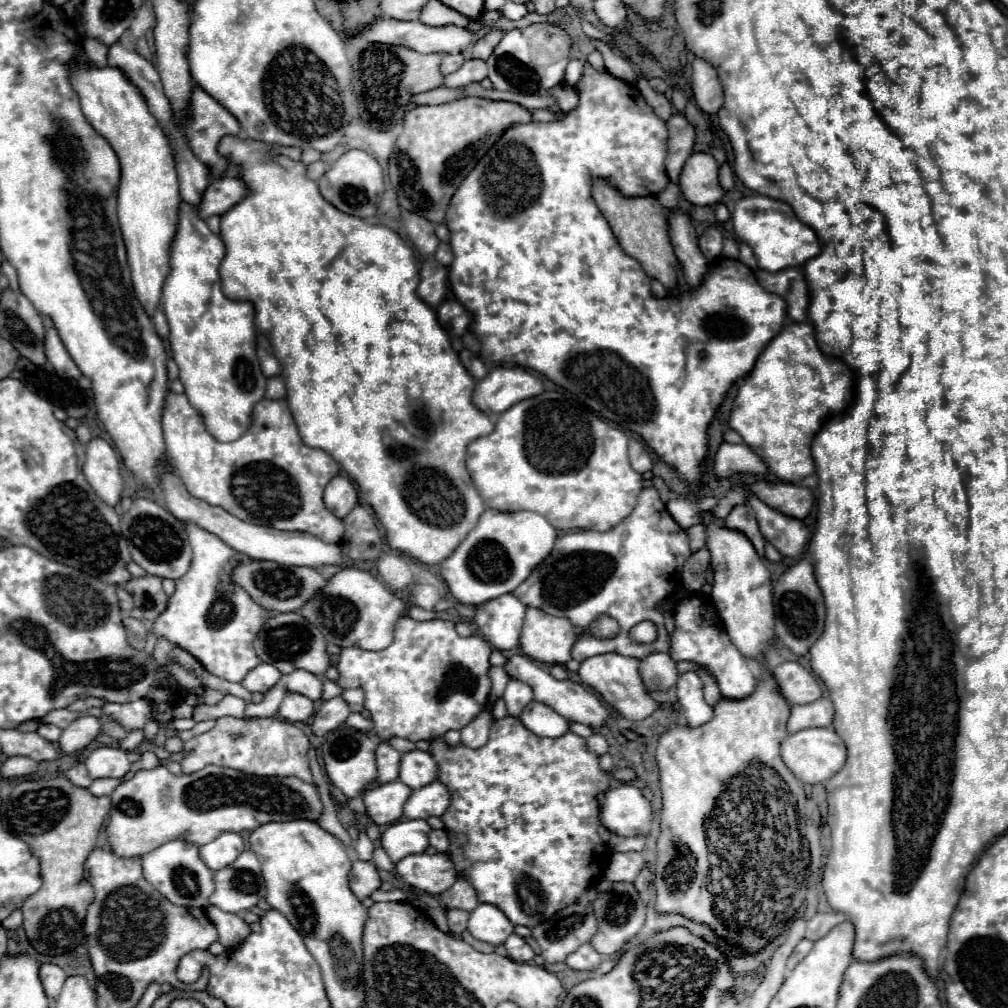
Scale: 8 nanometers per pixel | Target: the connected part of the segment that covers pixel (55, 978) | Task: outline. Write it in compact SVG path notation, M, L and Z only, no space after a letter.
M42 965L40 967L40 979L44 985L44 991L50 999L56 999L64 987L66 973L58 965Z

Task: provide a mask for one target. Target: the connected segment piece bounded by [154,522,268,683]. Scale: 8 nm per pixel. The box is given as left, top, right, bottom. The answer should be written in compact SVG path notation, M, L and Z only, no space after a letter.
M193 523L182 524L188 531L194 553L192 565L190 571L176 581L176 591L166 611L154 621L154 635L194 655L212 675L240 683L244 675L260 663L252 641L266 621L268 611L230 581L234 565L244 557L238 551L226 551L226 545L216 535Z

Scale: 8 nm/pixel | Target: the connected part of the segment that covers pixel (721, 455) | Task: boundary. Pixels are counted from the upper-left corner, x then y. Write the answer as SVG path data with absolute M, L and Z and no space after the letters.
M722 443L714 457L714 473L718 477L732 477L736 473L768 475L768 465L748 445Z

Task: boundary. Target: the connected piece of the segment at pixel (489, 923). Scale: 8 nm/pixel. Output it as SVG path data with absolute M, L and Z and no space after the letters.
M480 903L472 913L468 921L468 931L474 939L490 943L490 945L502 945L504 939L514 931L514 925L508 921L508 917L494 905Z

